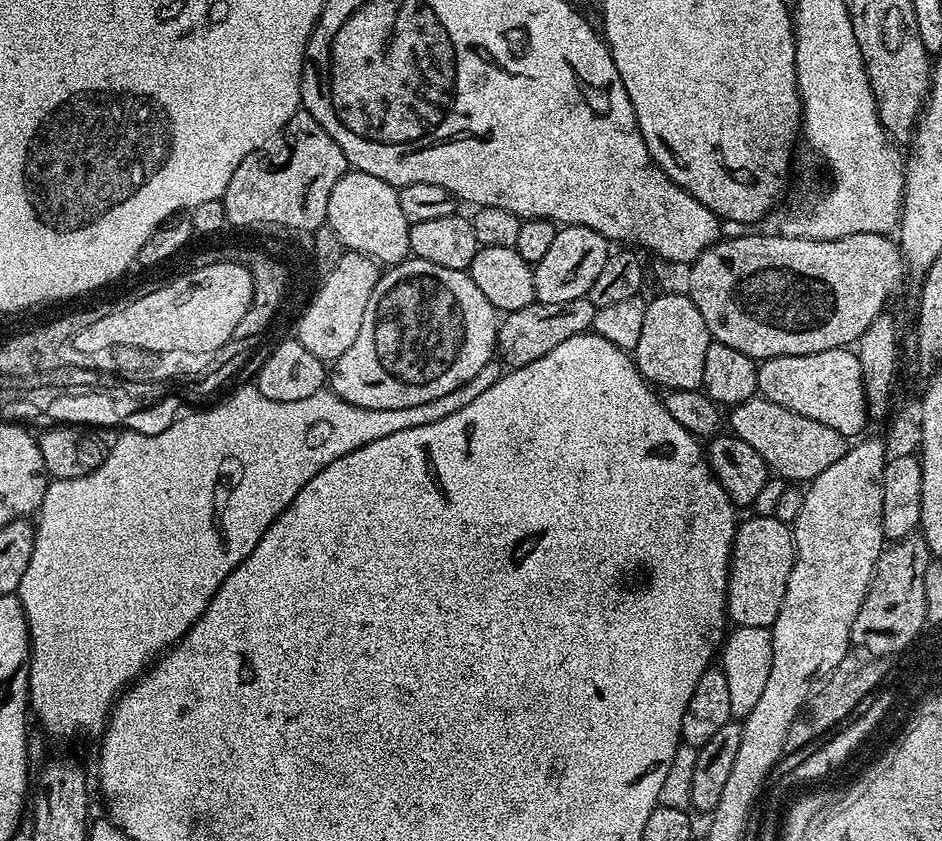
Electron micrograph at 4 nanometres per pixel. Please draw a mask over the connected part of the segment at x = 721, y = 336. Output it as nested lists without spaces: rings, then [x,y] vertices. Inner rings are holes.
[[[882,232],[870,234],[850,234],[846,238],[837,240],[811,240],[810,238],[798,238],[797,236],[732,236],[721,238],[703,252],[699,258],[693,260],[688,272],[687,295],[691,296],[694,306],[698,306],[702,313],[702,319],[710,330],[713,340],[731,346],[734,350],[742,350],[754,361],[769,360],[779,356],[801,356],[802,354],[818,354],[822,350],[834,350],[835,348],[847,348],[855,345],[862,334],[866,334],[874,318],[878,318],[889,307],[888,303],[900,292],[906,277],[906,265],[904,255],[900,252],[899,243],[891,235]]]

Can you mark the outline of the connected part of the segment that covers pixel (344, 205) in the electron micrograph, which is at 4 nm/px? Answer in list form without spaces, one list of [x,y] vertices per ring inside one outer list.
[[[349,170],[338,182],[334,182],[334,190],[330,190],[328,199],[328,218],[326,224],[337,235],[339,243],[347,251],[361,252],[381,266],[399,264],[409,259],[410,238],[408,237],[408,223],[402,215],[402,205],[398,202],[398,190],[393,184],[382,182],[382,178],[374,178],[374,174]]]

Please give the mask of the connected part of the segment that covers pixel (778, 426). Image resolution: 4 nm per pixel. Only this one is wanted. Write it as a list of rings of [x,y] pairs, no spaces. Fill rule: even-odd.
[[[757,394],[745,404],[737,404],[727,413],[726,424],[731,435],[742,438],[753,449],[762,454],[769,469],[785,482],[810,482],[826,466],[838,462],[848,453],[849,437],[838,434],[838,430],[830,430],[830,426],[822,426],[822,422],[814,422],[814,418],[806,418],[802,414],[794,414],[794,410],[786,410],[786,406],[778,406]]]

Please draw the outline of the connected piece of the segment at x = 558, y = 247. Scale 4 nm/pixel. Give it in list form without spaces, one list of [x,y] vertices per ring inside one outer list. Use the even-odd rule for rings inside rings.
[[[566,224],[557,227],[554,242],[550,245],[542,262],[534,265],[534,290],[541,304],[574,302],[574,298],[587,296],[590,286],[598,279],[602,266],[606,266],[610,255],[610,242],[598,230],[586,226]]]

